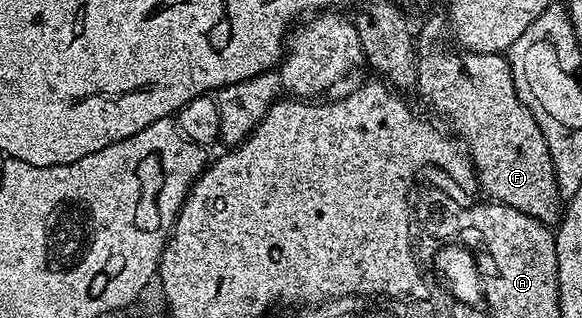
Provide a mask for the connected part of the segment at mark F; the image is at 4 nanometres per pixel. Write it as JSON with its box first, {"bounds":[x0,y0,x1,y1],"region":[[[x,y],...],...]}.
{"bounds":[416,25,566,226],"region":[[[436,25],[426,26],[421,33],[419,30],[416,66],[420,78],[416,81],[416,89],[434,108],[441,109],[448,116],[453,129],[451,132],[457,138],[464,137],[462,145],[472,162],[472,168],[476,170],[475,184],[478,189],[480,185],[485,198],[514,207],[522,211],[522,215],[530,215],[530,219],[538,219],[543,225],[559,226],[566,205],[560,199],[554,163],[534,115],[530,115],[514,91],[514,79],[507,56],[502,53],[451,53],[440,46],[439,37],[440,29]]]}

